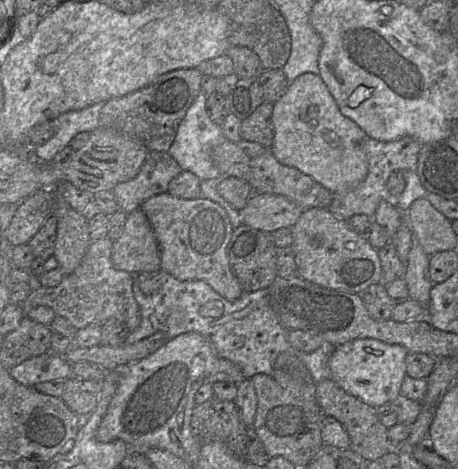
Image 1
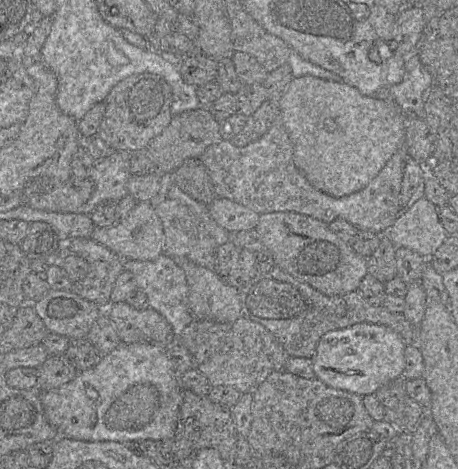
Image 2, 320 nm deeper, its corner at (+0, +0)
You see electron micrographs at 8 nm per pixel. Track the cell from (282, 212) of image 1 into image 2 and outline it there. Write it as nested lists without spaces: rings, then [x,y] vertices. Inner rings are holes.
[[[216,197],[208,210],[214,221],[230,233],[255,229],[260,217],[257,212],[227,198]]]

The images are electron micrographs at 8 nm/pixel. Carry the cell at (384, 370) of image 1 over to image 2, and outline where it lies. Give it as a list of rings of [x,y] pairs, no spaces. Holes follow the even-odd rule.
[[[362,322],[329,331],[320,338],[311,358],[315,378],[329,387],[361,397],[374,394],[380,387],[402,376],[406,345],[394,330],[384,325]]]

